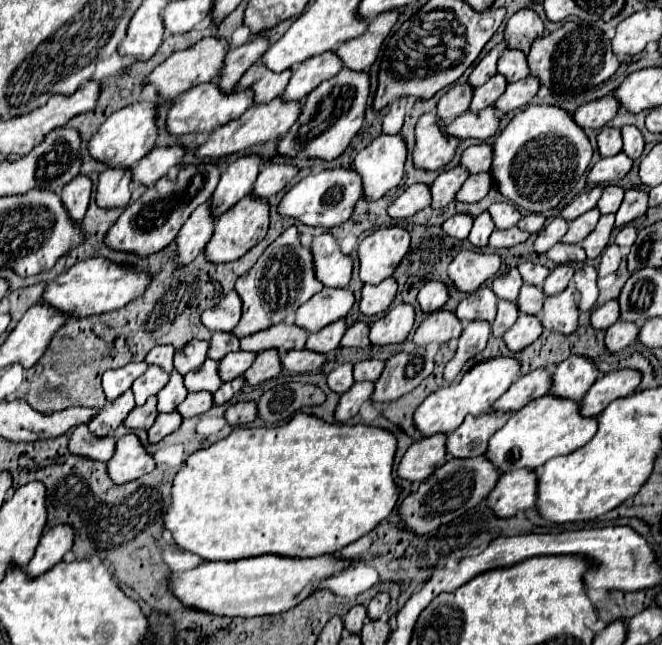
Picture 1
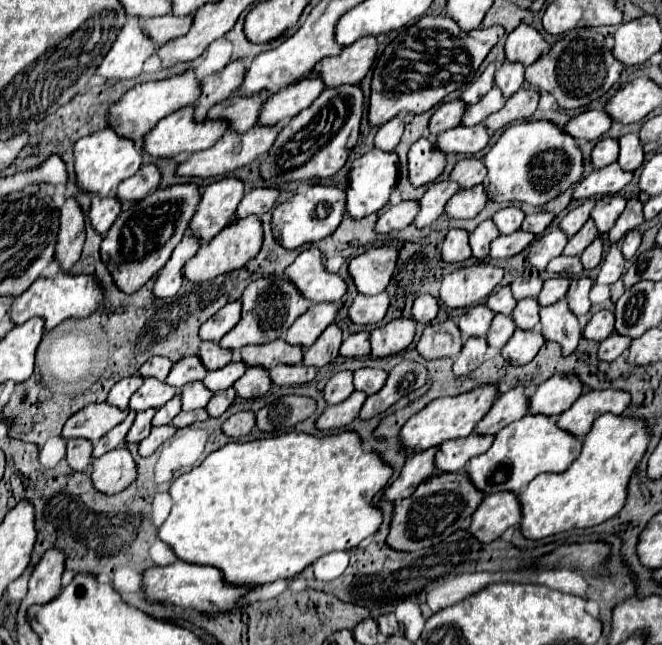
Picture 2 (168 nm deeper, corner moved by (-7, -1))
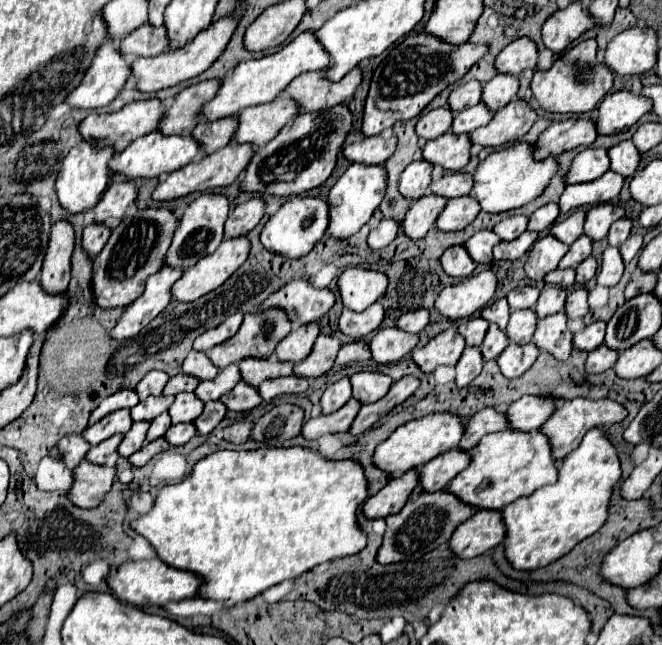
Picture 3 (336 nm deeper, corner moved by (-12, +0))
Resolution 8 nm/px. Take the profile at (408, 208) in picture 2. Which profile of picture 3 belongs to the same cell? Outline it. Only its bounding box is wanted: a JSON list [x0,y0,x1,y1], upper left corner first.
[368,219,400,249]

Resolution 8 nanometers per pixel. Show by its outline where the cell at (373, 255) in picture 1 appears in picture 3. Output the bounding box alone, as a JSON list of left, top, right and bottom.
[338,267,388,311]

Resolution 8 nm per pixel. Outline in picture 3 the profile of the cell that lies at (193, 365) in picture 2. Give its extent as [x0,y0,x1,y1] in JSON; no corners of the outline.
[164,373,200,395]

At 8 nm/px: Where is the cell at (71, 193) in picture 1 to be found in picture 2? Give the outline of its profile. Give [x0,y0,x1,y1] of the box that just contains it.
[55,198,85,272]

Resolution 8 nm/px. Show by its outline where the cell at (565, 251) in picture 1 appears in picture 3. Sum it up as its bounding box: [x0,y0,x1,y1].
[546,269,576,289]

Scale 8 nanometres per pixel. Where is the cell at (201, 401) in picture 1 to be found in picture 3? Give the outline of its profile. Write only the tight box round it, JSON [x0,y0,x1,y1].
[166,421,196,445]

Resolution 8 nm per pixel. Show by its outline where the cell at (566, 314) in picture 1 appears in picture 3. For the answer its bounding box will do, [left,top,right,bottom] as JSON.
[534,313,574,361]

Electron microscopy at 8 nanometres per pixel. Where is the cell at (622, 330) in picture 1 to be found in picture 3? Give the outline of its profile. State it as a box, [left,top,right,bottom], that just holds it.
[586,345,620,373]

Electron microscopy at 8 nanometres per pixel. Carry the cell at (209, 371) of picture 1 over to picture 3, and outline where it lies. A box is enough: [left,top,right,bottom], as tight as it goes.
[168,393,204,423]

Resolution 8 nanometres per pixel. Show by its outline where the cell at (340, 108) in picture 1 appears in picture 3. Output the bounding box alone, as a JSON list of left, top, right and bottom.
[242,105,352,195]

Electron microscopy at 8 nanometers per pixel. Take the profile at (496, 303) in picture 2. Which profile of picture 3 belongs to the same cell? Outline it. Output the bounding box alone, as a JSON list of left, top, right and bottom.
[480,297,510,329]

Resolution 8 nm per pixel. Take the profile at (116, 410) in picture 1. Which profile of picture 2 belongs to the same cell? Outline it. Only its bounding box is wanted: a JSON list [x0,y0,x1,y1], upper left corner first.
[93,410,135,458]

